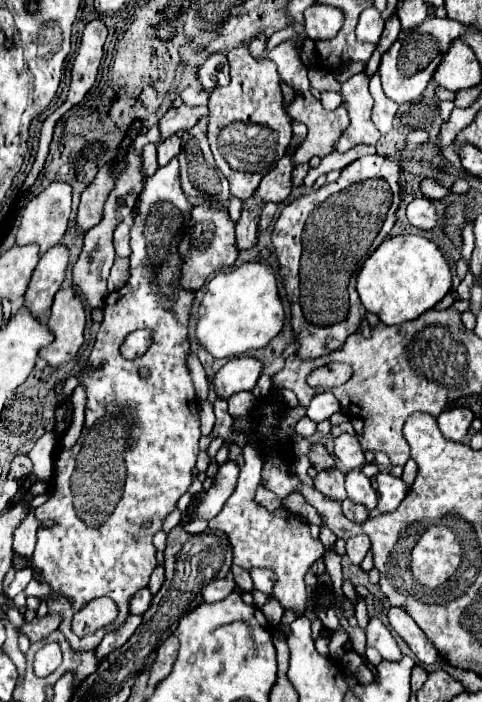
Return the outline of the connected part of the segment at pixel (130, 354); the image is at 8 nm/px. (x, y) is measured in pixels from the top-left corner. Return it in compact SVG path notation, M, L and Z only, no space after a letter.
M138 330L138 332L132 332L132 334L126 338L126 342L122 344L120 352L122 352L124 358L132 360L132 358L142 356L142 354L150 348L150 344L152 344L152 332L148 332L148 330Z

